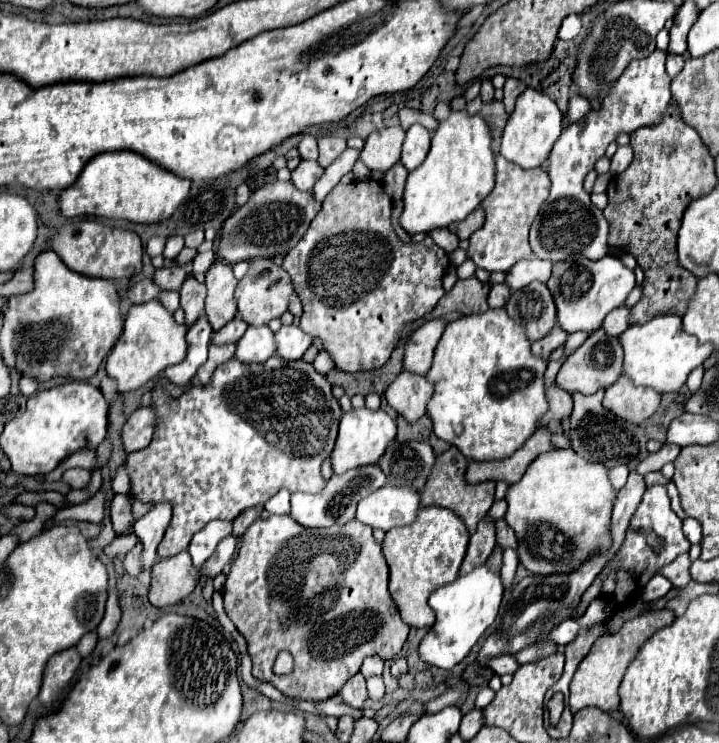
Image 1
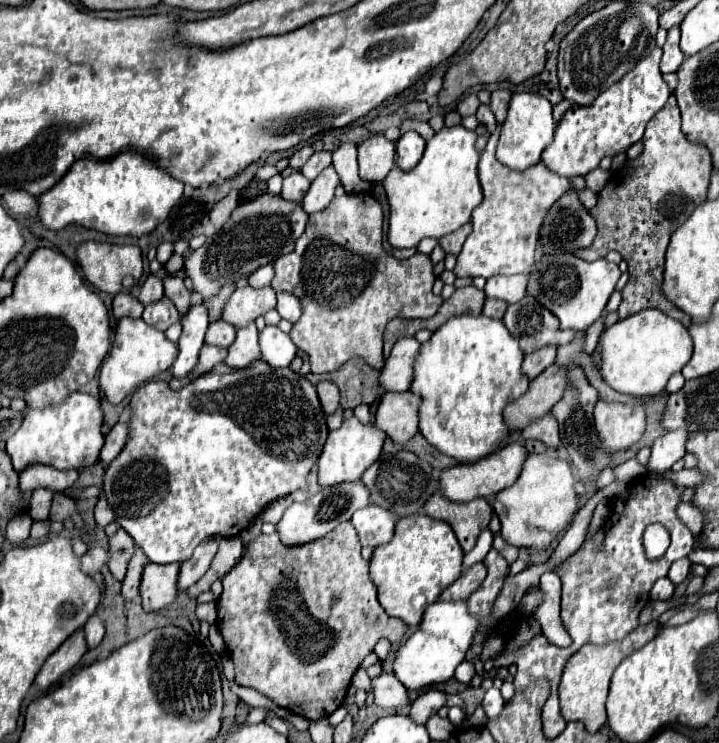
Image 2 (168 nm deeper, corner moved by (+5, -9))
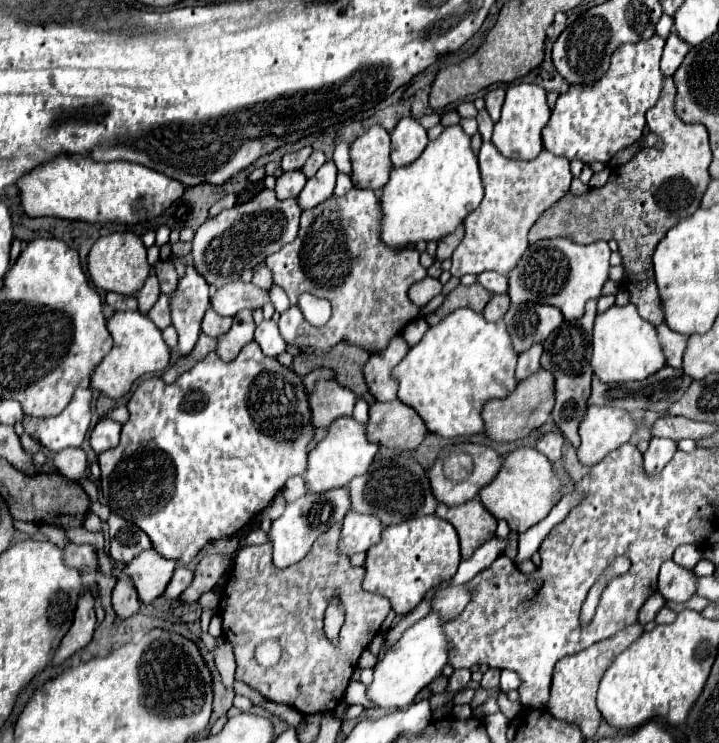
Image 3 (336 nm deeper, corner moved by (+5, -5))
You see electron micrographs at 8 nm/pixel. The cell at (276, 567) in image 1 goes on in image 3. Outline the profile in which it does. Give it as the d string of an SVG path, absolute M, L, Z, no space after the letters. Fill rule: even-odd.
M334 524L330 530L326 530L326 534L318 536L318 540L310 548L310 552L300 562L296 562L294 566L288 566L284 570L280 570L272 564L272 544L270 542L240 548L240 552L234 558L234 566L228 574L228 582L226 582L224 594L220 598L220 604L218 604L218 616L222 618L222 632L224 632L224 638L232 644L234 658L236 658L236 680L258 690L268 700L292 706L302 714L332 712L334 706L338 706L338 702L342 702L346 686L358 664L360 654L366 650L366 646L372 642L372 638L380 632L384 618L392 610L392 606L386 598L366 592L362 588L366 570L362 566L352 566L350 556L342 554L338 550L340 532L342 532L342 524ZM334 594L342 600L342 606L346 612L346 620L340 630L338 644L332 644L322 630L324 610ZM266 640L278 640L278 644L282 646L282 656L274 668L262 668L254 658L258 644L262 644Z

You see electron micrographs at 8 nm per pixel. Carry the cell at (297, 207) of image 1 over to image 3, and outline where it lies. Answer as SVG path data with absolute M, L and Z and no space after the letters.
M262 190L256 198L246 204L238 204L234 208L222 210L216 218L206 220L196 230L196 240L192 240L192 262L198 274L214 286L222 288L228 278L240 276L242 270L254 270L264 264L264 260L278 252L284 244L294 242L298 234L302 208L294 198L278 200L274 190Z

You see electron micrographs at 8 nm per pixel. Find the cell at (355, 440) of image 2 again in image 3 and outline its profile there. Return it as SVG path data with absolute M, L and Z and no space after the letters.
M352 416L336 418L328 428L326 438L320 440L308 456L308 470L304 474L308 492L326 492L332 488L348 486L352 478L364 474L370 468L376 452L378 452L378 444L368 440L364 424L356 422Z

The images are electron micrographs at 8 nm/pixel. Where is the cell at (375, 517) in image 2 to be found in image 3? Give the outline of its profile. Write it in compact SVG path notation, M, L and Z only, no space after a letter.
M350 510L342 522L340 546L344 554L366 552L370 546L382 540L382 522L374 514L358 514Z

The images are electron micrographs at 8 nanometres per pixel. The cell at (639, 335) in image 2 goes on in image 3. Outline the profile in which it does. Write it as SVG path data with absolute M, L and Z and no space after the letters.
M634 304L612 306L604 314L598 314L594 324L592 346L592 370L602 382L646 380L648 376L656 374L662 366L666 366L666 356L658 340L656 326L644 320Z

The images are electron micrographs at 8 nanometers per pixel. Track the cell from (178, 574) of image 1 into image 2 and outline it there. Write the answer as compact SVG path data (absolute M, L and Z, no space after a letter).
M146 562L142 570L142 582L140 582L140 598L142 608L146 612L154 612L160 608L166 608L174 602L178 588L178 570L180 564L152 564Z

